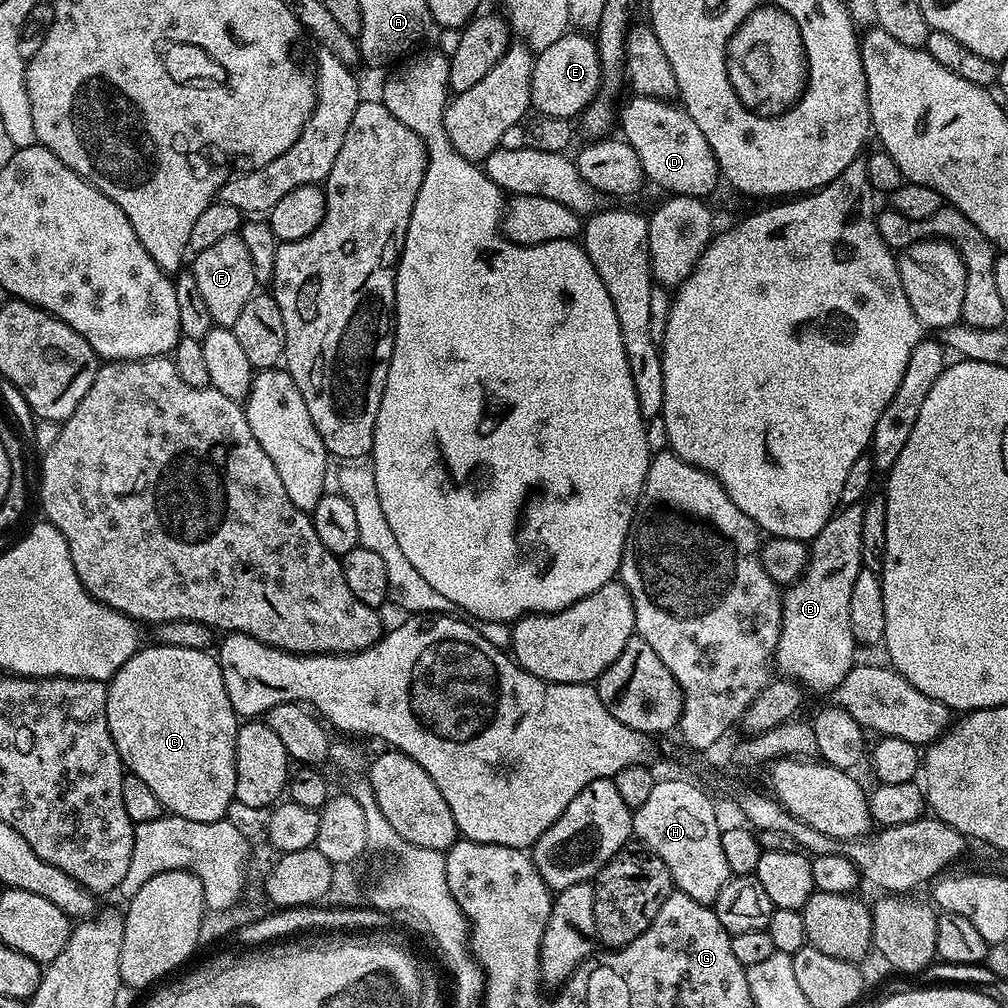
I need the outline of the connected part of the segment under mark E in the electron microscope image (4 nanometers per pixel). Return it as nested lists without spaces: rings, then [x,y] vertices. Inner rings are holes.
[[[576,30],[569,31],[558,42],[546,46],[546,50],[535,53],[530,78],[532,108],[542,116],[567,120],[579,117],[597,99],[600,78],[602,71],[595,39]]]

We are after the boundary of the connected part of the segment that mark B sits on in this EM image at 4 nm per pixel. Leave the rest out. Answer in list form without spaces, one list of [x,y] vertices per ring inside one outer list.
[[[849,504],[832,513],[815,540],[811,541],[808,564],[799,580],[787,585],[780,610],[780,637],[776,643],[774,668],[781,677],[795,680],[801,688],[812,692],[831,693],[854,667],[852,655],[858,644],[852,637],[850,622],[850,592],[862,567],[862,518],[864,504]]]

